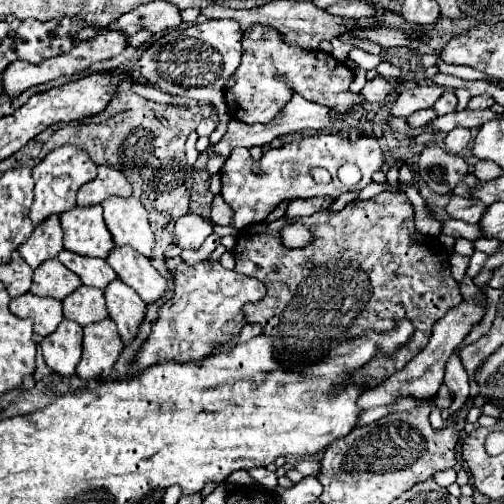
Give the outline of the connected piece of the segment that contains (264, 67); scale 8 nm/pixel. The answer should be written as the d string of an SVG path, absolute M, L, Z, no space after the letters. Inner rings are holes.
M253 27L243 33L243 59L235 71L235 79L235 85L225 91L225 101L233 117L249 125L269 123L293 97L293 93L329 107L337 115L345 115L355 105L363 103L363 97L359 93L351 93L349 89L355 75L343 61L337 61L333 55L323 51L303 51L301 47L287 45L281 41L277 31L269 27ZM277 75L285 77L285 81L277 81Z

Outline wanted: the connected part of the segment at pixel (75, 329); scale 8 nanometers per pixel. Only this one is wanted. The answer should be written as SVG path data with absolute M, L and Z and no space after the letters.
M63 319L55 333L41 339L43 359L47 367L61 377L71 377L81 359L81 343L83 327Z

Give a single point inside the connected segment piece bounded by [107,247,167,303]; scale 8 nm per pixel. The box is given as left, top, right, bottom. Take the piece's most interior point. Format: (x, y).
(133, 269)

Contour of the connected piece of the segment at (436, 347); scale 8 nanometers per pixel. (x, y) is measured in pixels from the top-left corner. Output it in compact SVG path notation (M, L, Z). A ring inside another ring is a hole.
M461 301L457 307L449 309L433 327L433 335L429 339L429 343L423 347L423 351L419 355L415 355L401 371L397 371L395 375L391 375L389 379L385 379L383 383L379 383L377 387L371 387L367 391L361 393L359 397L359 407L361 409L373 409L379 405L391 405L401 397L415 397L415 399L427 399L431 401L441 383L443 383L443 375L445 375L445 365L447 359L451 357L451 353L457 349L457 345L471 333L473 325L477 325L485 315L485 307L481 307L481 303L473 303L473 301Z

